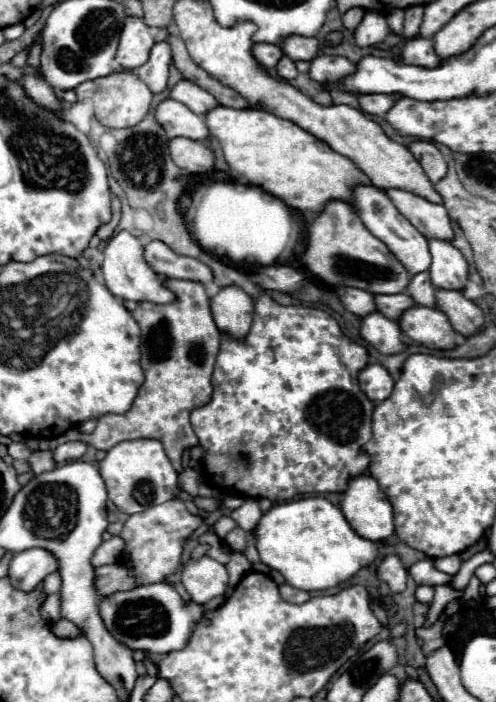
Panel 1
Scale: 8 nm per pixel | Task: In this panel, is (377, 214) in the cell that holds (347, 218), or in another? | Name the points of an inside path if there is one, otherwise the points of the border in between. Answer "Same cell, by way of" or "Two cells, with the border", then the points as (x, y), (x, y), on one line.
Two cells, with the border (353, 205), (354, 210), (360, 215), (364, 226), (376, 238), (379, 238), (388, 246), (390, 252), (400, 260), (404, 268), (407, 268), (413, 277)

